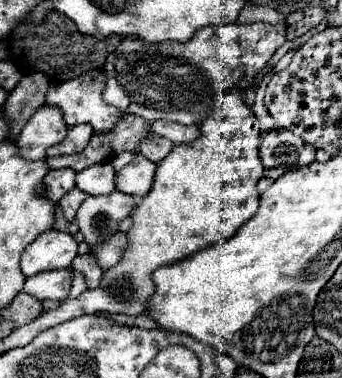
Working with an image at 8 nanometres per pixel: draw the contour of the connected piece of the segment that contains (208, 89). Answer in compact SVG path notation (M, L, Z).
M251 23L251 25L239 25L235 31L233 25L229 27L203 27L199 29L187 43L179 41L161 41L161 43L147 43L145 39L123 39L119 47L107 57L103 73L105 73L105 91L103 101L107 105L113 105L121 111L135 113L143 119L157 121L175 121L183 125L199 123L211 109L211 103L215 95L231 89L233 85L239 85L241 89L247 89L255 73L271 59L271 55L285 43L285 25L269 25L269 23Z

